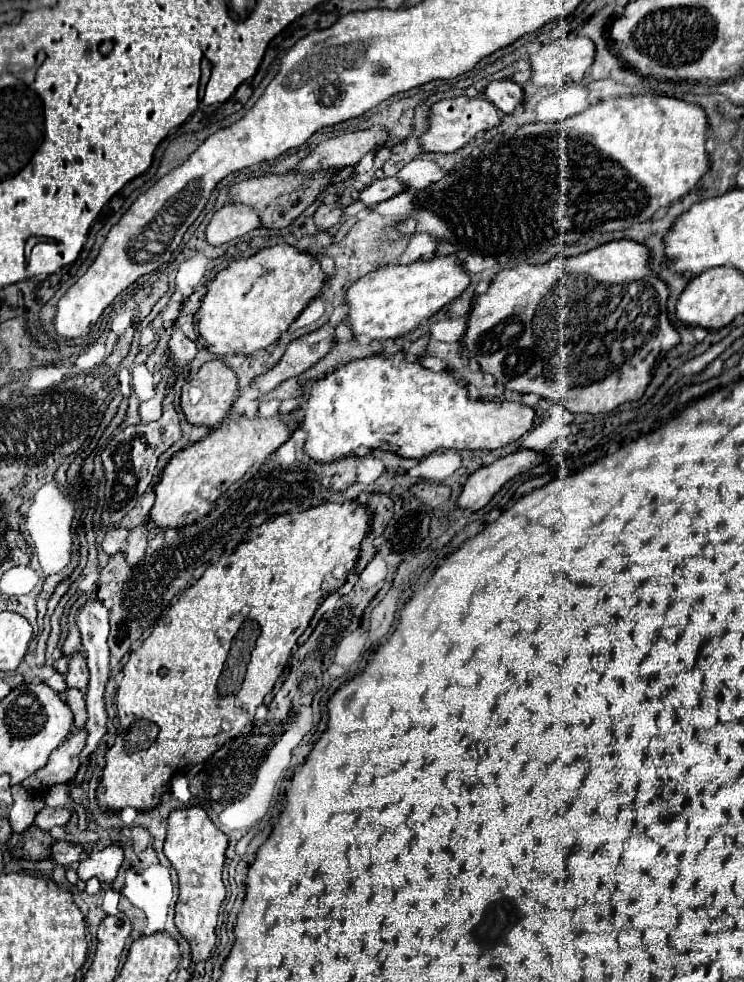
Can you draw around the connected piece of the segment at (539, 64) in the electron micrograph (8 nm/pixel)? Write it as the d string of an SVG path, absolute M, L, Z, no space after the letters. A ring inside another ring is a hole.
M589 37L557 39L531 55L533 77L539 87L561 87L581 83L585 71L595 61L595 43Z

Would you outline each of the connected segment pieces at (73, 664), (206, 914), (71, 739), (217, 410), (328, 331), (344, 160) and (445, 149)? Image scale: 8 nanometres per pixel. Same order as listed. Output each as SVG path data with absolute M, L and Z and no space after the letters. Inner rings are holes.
M73 655L69 661L69 673L67 673L67 687L77 687L81 691L87 689L89 683L89 671L85 663L85 655Z
M181 807L169 813L165 855L175 867L179 877L175 925L191 945L193 963L205 961L215 945L217 911L221 907L221 901L225 899L225 885L221 879L221 871L225 863L227 843L229 843L227 835L213 825L203 807Z
M85 729L69 735L63 741L63 745L51 753L49 763L23 781L23 787L33 791L35 795L43 795L45 789L49 789L51 785L71 781L79 769L79 751L83 751L85 741L87 741Z
M221 359L215 361L207 361L199 373L187 381L183 385L183 393L181 393L181 411L185 415L185 419L191 425L205 425L205 427L215 427L229 411L233 401L237 399L239 393L239 385L237 385L237 375L231 367L227 367Z
M323 325L321 329L291 341L283 359L271 371L257 377L253 385L257 385L261 393L269 393L281 381L297 377L309 367L313 367L319 359L323 359L333 349L333 345L335 345L335 327Z
M373 125L365 131L355 131L347 135L333 137L325 143L321 143L311 155L307 155L297 169L301 171L319 171L327 167L347 167L357 165L369 151L377 147L379 137L385 133L381 125Z
M455 97L455 99L443 99L433 105L431 109L431 123L427 133L419 139L421 147L425 151L435 151L435 153L453 153L461 147L465 147L479 131L493 129L501 123L501 113L499 109L489 103L485 97Z

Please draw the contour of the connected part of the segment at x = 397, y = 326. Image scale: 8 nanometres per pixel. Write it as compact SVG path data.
M457 255L433 257L429 261L415 261L407 265L385 265L361 277L347 291L349 327L357 339L387 341L403 337L421 321L435 315L443 305L451 303L469 287L469 273Z

